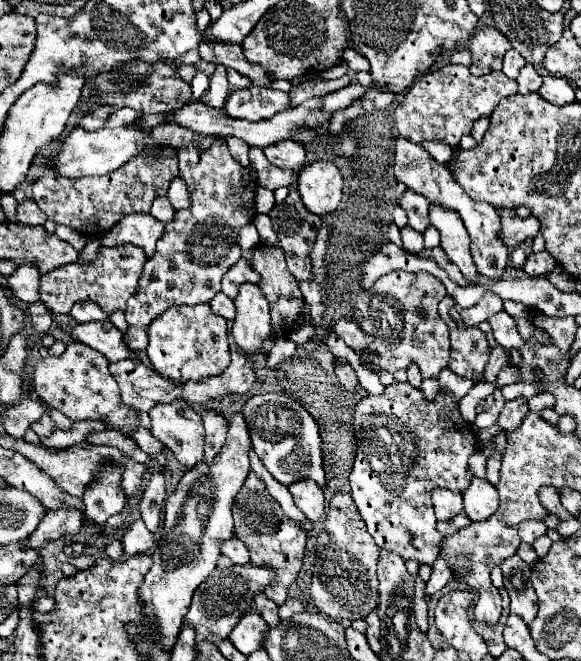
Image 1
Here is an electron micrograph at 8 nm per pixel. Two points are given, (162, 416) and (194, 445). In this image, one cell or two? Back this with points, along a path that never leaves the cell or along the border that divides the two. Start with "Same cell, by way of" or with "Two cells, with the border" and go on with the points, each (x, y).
Same cell, by way of (179, 431)

